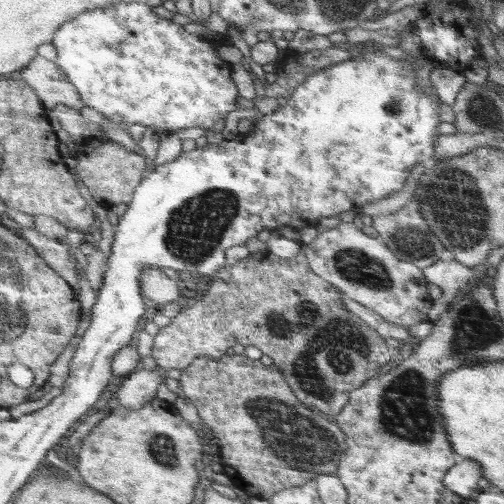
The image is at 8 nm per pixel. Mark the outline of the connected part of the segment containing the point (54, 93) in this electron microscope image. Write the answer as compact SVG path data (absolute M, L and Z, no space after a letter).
M39 54L22 74L24 76L19 77L32 85L49 110L57 104L66 104L78 110L86 108L86 102L80 96L81 92L65 77L66 73L55 60Z

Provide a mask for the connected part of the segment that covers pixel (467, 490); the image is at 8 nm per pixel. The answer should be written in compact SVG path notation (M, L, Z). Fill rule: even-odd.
M462 457L462 460L444 475L444 486L464 500L475 497L479 492L477 482L483 477L480 466L475 460Z

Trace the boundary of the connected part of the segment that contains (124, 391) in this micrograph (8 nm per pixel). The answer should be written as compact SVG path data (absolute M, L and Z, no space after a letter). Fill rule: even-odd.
M162 369L137 370L122 383L116 392L120 407L128 410L140 410L157 399L160 386L164 382Z

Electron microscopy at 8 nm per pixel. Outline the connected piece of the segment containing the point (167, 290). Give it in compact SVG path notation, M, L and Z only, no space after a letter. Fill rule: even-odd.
M148 267L141 276L141 288L154 311L176 302L180 296L191 294L190 291L180 290L180 286L162 271L162 267Z

